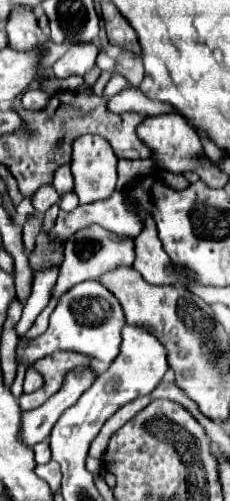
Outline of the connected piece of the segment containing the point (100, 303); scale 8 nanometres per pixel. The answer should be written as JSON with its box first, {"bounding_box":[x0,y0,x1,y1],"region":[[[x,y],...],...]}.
{"bounding_box":[16,280,124,366],"region":[[[86,280],[72,286],[72,290],[60,296],[56,310],[50,314],[48,330],[36,340],[32,340],[28,346],[18,346],[16,358],[24,360],[24,364],[30,366],[34,360],[48,356],[56,350],[72,350],[110,364],[120,348],[122,326],[124,312],[120,308],[120,302],[98,280]]]}

